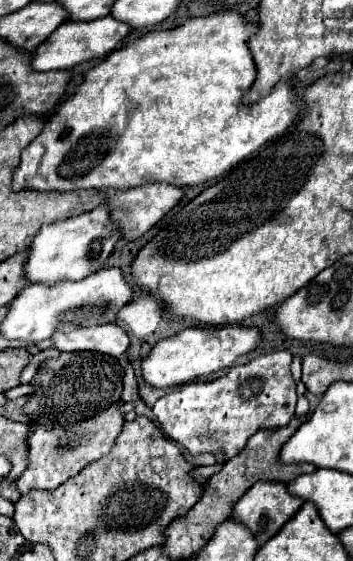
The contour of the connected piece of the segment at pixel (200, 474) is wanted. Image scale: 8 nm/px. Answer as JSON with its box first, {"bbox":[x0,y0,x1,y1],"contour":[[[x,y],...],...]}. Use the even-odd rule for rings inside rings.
{"bbox":[190,464,222,484],"contour":[[[214,464],[214,466],[204,466],[204,468],[194,468],[194,472],[190,474],[190,478],[194,478],[198,484],[204,484],[212,474],[216,474],[222,468],[222,464]]]}

